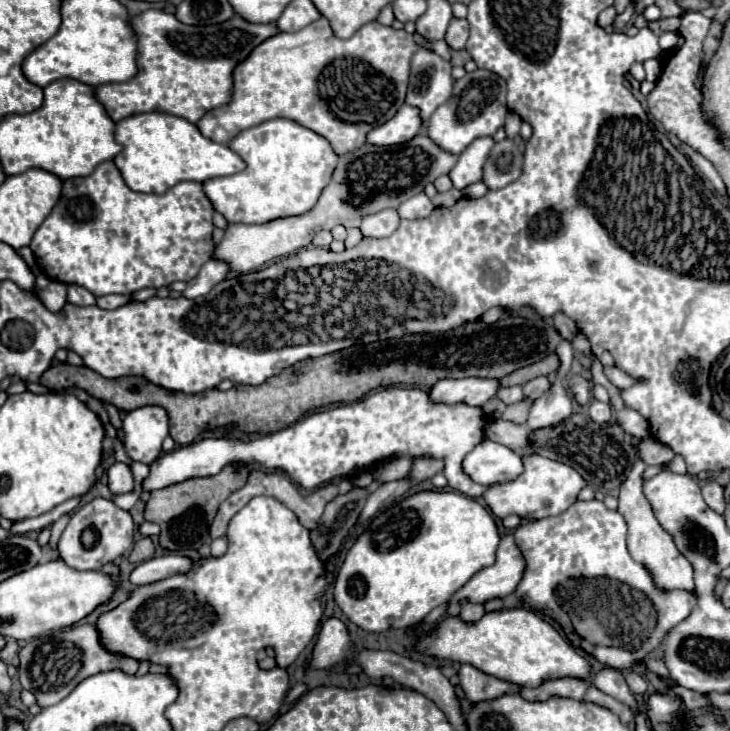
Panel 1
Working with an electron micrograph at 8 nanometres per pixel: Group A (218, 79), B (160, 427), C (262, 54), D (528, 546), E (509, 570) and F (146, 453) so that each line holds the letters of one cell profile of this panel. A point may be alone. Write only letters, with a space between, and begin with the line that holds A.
A
B F
C
D
E

